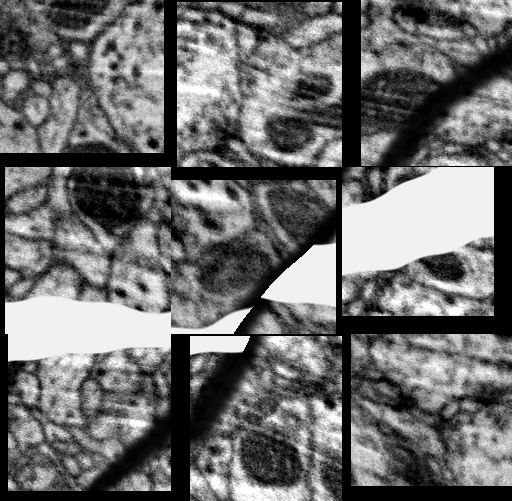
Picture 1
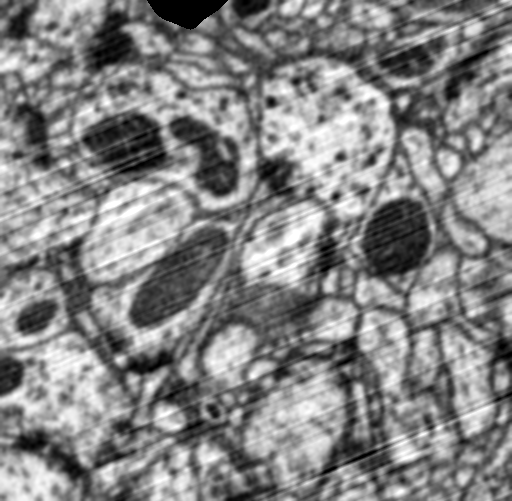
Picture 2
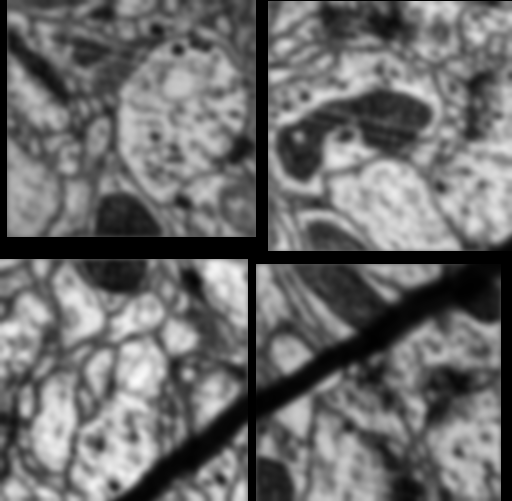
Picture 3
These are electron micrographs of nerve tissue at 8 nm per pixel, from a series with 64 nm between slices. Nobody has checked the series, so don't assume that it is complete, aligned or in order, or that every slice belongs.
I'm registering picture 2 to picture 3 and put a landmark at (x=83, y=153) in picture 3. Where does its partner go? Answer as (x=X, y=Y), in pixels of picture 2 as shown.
(x=430, y=160)

